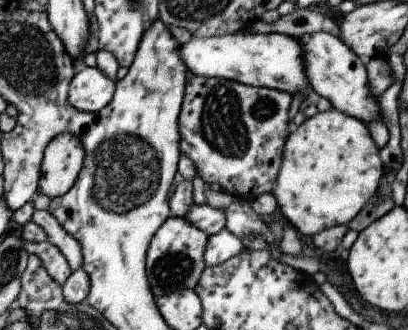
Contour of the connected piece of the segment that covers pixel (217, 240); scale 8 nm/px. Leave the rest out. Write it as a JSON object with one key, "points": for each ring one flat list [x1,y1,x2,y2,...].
{"points":[[224,228,208,237,203,254,206,267,215,267,243,251,243,239]]}

